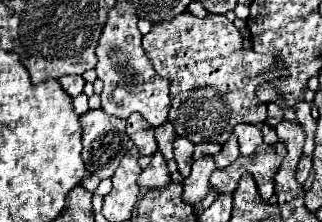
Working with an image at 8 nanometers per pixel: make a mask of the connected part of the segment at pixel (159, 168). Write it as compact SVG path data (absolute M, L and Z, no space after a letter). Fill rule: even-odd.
M156 152L152 156L152 162L148 168L142 170L142 174L138 176L138 186L140 188L166 188L172 182L170 172L166 168L166 160L160 152Z

